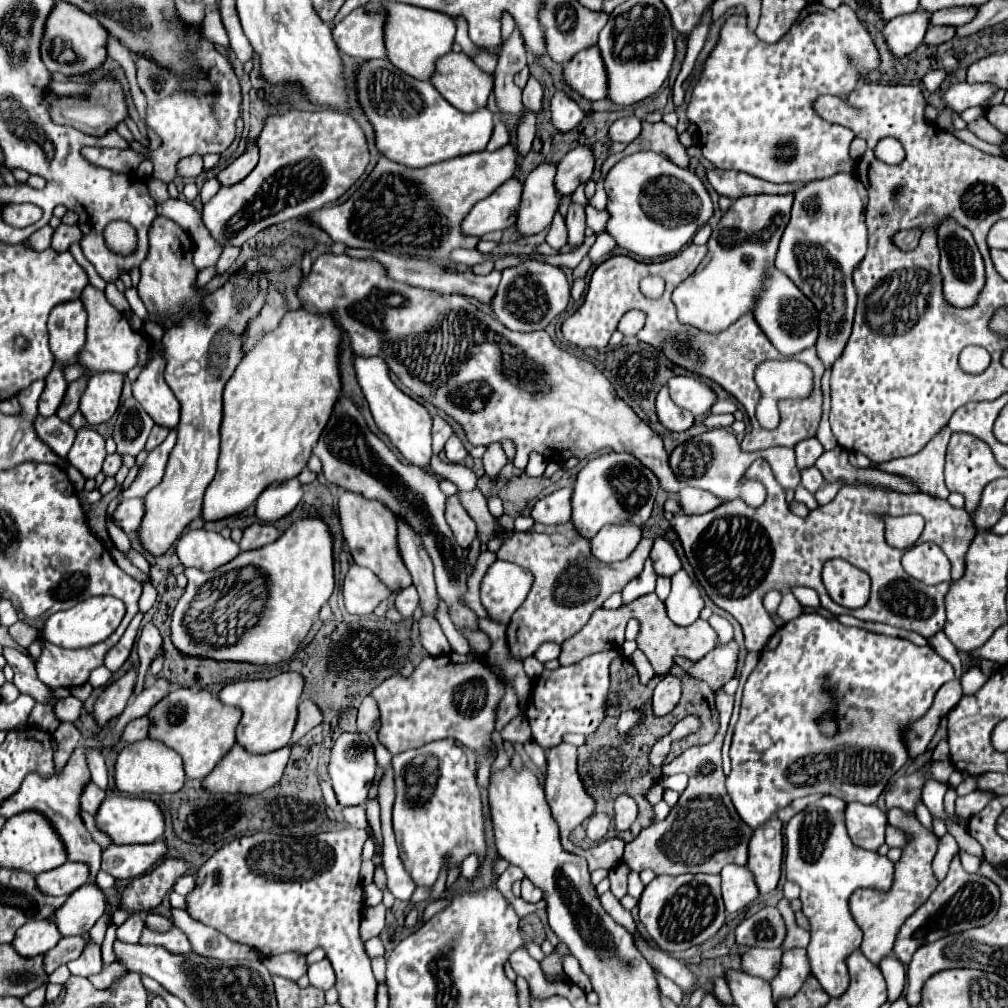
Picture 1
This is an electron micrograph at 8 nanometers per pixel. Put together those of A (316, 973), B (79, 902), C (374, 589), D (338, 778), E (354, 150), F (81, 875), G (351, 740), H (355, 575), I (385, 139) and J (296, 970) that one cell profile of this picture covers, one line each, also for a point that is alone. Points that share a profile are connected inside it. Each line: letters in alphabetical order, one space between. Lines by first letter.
A
B
C H
D G
E
F
I
J

